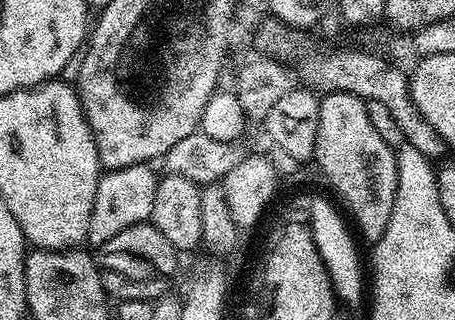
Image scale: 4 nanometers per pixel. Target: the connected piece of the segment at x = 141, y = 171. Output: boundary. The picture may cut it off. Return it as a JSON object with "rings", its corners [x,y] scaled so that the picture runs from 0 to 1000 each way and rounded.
{"rings":[[[327,509],[290,513],[270,525],[233,531],[218,547],[211,581],[211,631],[202,631],[202,681],[193,681],[189,763],[213,781],[229,756],[255,744],[264,719],[281,706],[319,700],[334,669],[334,619],[343,619],[349,541],[338,541]]]}

